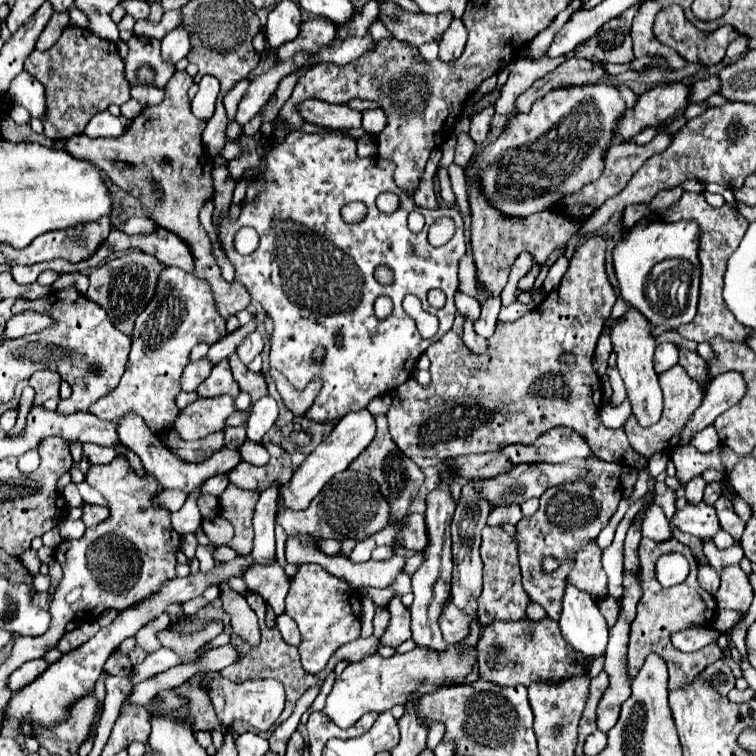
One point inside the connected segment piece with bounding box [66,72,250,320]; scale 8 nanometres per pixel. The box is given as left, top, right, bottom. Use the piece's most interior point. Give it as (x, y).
(163, 150)

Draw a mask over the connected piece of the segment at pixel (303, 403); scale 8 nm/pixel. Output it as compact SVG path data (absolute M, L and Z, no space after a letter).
M270 368L268 370L268 376L270 376L270 380L274 380L276 390L280 392L284 404L288 406L288 410L290 410L294 416L304 416L306 410L312 406L314 398L318 396L318 392L316 392L316 390L320 388L318 382L312 382L308 388L304 388L302 392L298 392L296 388L292 388L290 382L286 382L286 378L276 369Z

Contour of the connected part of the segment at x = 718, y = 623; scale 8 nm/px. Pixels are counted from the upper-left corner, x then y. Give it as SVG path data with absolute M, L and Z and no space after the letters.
M718 610L718 614L716 614L716 620L714 620L714 628L716 630L720 630L720 632L724 632L724 630L728 630L730 626L736 626L736 622L740 622L740 612L736 614L734 610Z

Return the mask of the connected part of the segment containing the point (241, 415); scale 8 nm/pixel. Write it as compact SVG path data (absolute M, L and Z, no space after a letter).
M250 406L250 408L246 410L246 412L235 411L233 414L231 414L226 420L226 427L236 427L245 424L245 422L247 422L250 417L252 407L253 406Z

